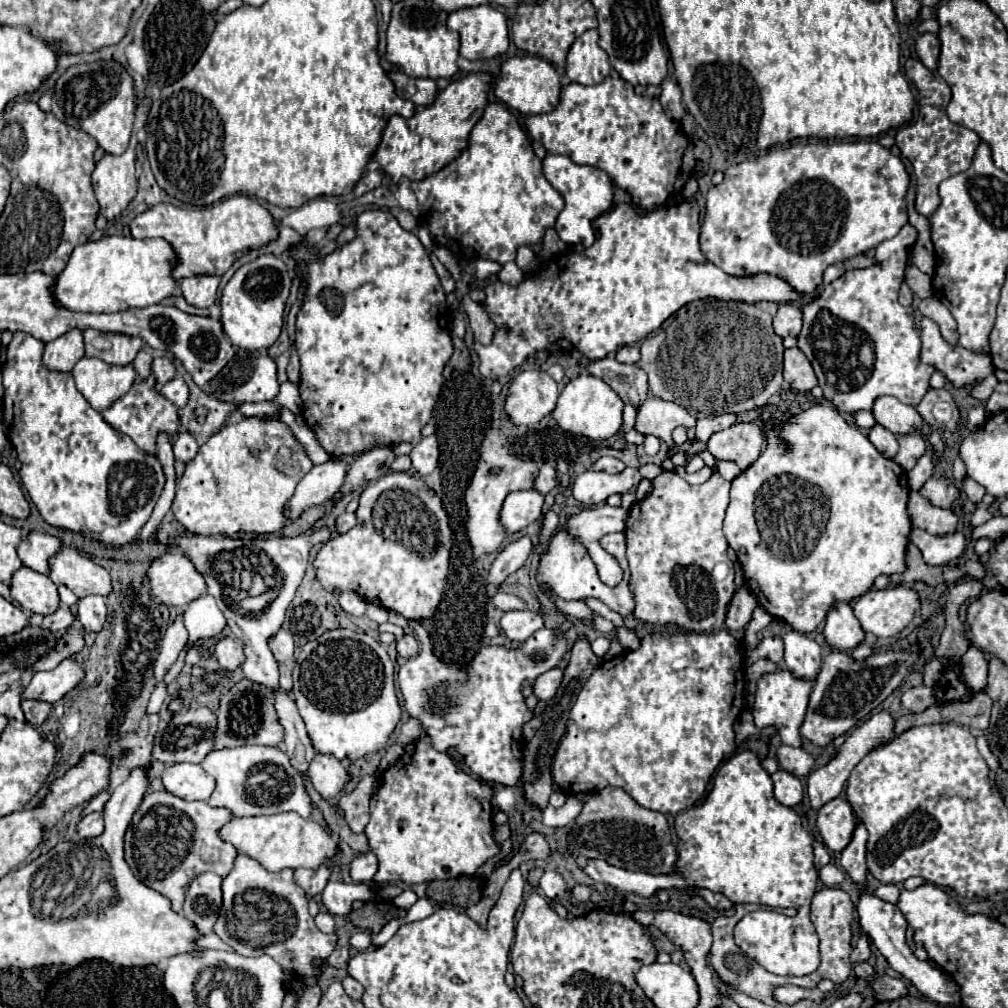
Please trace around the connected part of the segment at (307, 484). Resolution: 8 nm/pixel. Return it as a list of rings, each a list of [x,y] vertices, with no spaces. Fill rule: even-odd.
[[[327,461],[323,465],[315,465],[299,481],[295,495],[285,505],[285,511],[283,511],[285,519],[295,521],[303,511],[331,499],[335,491],[341,487],[345,473],[347,473],[347,463],[341,463],[341,461]]]

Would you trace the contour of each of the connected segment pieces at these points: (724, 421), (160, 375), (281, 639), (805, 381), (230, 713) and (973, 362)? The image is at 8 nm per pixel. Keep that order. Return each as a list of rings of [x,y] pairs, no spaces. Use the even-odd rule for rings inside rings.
[[[725,413],[725,415],[713,417],[713,419],[697,419],[695,437],[697,437],[701,443],[707,443],[707,439],[709,439],[715,431],[727,429],[727,427],[731,427],[735,421],[737,421],[737,417],[735,417],[733,413]]]
[[[157,357],[153,361],[153,375],[157,379],[157,387],[161,389],[167,381],[171,381],[175,377],[175,363],[171,357]]]
[[[283,627],[273,637],[269,637],[269,647],[271,647],[271,651],[273,651],[273,655],[275,655],[277,661],[289,663],[293,659],[295,643],[293,643],[291,633],[287,633]]]
[[[799,347],[785,349],[785,359],[783,359],[783,379],[791,389],[797,391],[811,391],[817,385],[817,377],[813,373],[813,367],[809,359],[803,355]]]
[[[247,679],[235,683],[219,701],[215,749],[239,747],[239,745],[277,745],[283,739],[283,727],[279,727],[271,693],[265,687],[247,687]],[[247,715],[251,719],[247,719]]]
[[[929,317],[921,319],[921,343],[923,363],[931,363],[955,387],[973,385],[977,379],[985,379],[995,371],[989,355],[971,353],[963,347],[947,345],[939,333],[939,325]]]

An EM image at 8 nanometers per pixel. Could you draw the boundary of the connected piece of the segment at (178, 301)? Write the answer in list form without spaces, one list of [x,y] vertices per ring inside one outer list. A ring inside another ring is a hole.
[[[183,296],[177,297],[173,299],[174,305],[179,308],[181,311],[191,314],[191,315],[198,315],[198,316],[209,316],[209,311],[207,309],[199,309],[189,305]]]

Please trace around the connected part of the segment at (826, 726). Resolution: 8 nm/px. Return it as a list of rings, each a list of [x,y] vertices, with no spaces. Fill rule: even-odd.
[[[917,647],[911,655],[905,653],[875,653],[865,661],[855,661],[851,655],[833,651],[825,657],[823,667],[813,683],[807,715],[801,725],[801,735],[813,745],[825,747],[835,737],[847,733],[863,717],[867,717],[905,677],[907,667],[917,659]]]

